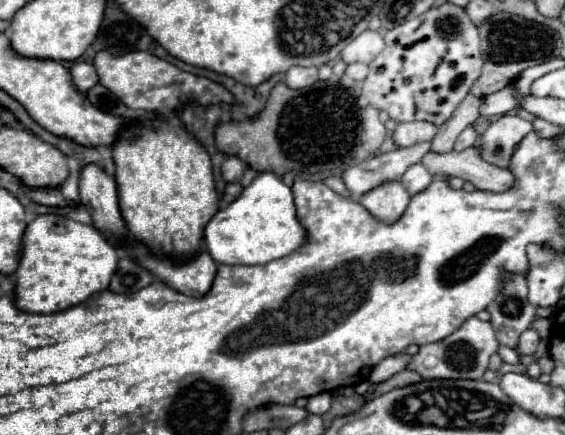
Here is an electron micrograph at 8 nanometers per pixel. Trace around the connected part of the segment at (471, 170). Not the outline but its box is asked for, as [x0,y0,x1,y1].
[421,148,515,192]

